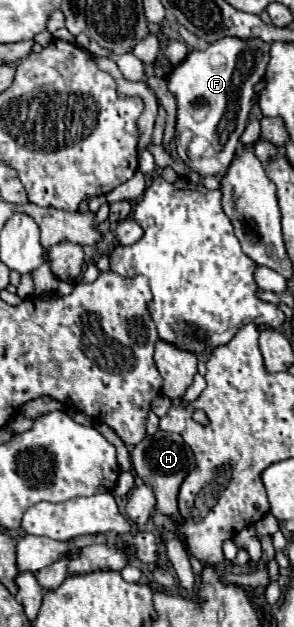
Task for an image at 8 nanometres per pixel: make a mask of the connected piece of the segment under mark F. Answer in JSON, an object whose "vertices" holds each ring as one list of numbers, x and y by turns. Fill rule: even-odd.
{"vertices":[[225,37,223,41,209,45,207,51,191,51,185,61,175,65,169,73,167,81,179,107,175,135,177,153,201,177,223,175,229,169,239,137,247,125,251,105,255,103,253,85,263,79,269,63,269,49,271,45,259,39,239,41,235,37],[193,139,205,141,205,151,197,157,189,155]]}

